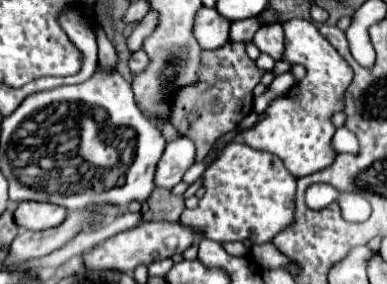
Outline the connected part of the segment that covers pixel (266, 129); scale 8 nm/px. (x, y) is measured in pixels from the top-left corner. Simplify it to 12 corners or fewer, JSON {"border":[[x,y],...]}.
{"border":[[312,21],[282,27],[306,77],[238,137],[304,177],[336,157],[352,69]]}

